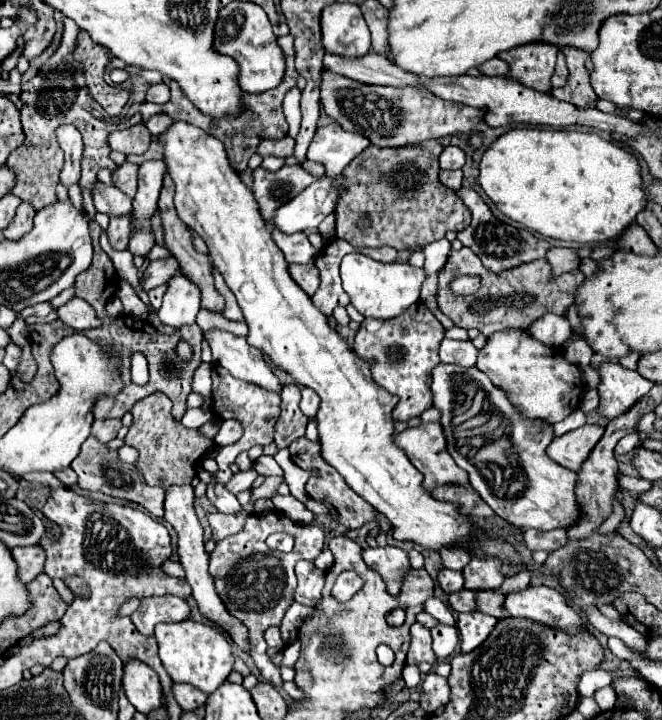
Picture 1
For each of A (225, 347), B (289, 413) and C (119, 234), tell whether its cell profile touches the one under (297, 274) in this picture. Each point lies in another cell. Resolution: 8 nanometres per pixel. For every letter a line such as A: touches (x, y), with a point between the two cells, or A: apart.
A: apart
B: apart
C: apart

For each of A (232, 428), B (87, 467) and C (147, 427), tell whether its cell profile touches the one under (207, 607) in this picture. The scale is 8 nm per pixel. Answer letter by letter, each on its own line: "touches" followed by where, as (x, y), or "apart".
A: apart
B: touches (163, 503)
C: touches (178, 484)

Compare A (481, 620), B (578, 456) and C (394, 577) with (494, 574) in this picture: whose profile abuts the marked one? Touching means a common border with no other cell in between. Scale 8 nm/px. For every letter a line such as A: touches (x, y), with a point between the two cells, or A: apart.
A: apart
B: apart
C: apart

